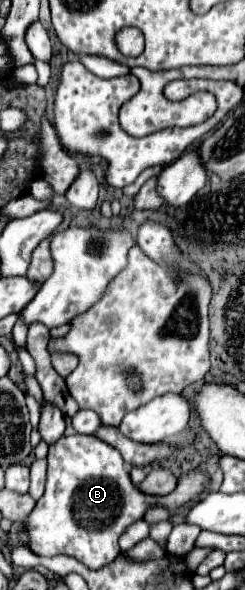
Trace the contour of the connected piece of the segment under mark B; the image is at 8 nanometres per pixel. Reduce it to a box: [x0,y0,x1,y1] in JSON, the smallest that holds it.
[23,410,207,570]

